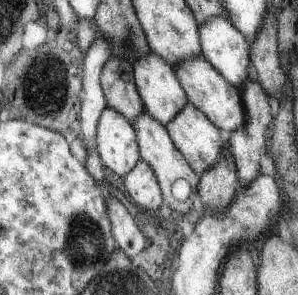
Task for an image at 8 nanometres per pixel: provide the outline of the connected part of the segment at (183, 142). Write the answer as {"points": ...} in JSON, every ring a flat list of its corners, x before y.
{"points":[[185,104,184,110,169,120,164,128,168,130,173,145,197,174,208,171,220,159,223,147,227,146,226,135,193,104]]}

